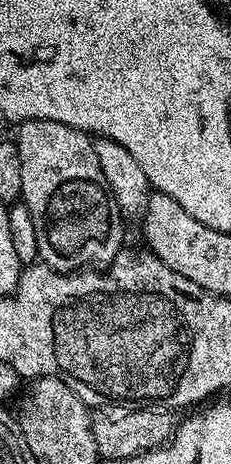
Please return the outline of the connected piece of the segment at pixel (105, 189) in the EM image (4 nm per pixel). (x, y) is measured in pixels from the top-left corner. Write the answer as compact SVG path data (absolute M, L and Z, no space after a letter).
M26 119L17 124L17 131L16 142L22 166L21 202L28 205L28 213L32 213L32 221L36 225L39 260L57 271L109 268L120 255L124 215L109 186L102 180L95 140L84 131L47 119Z

